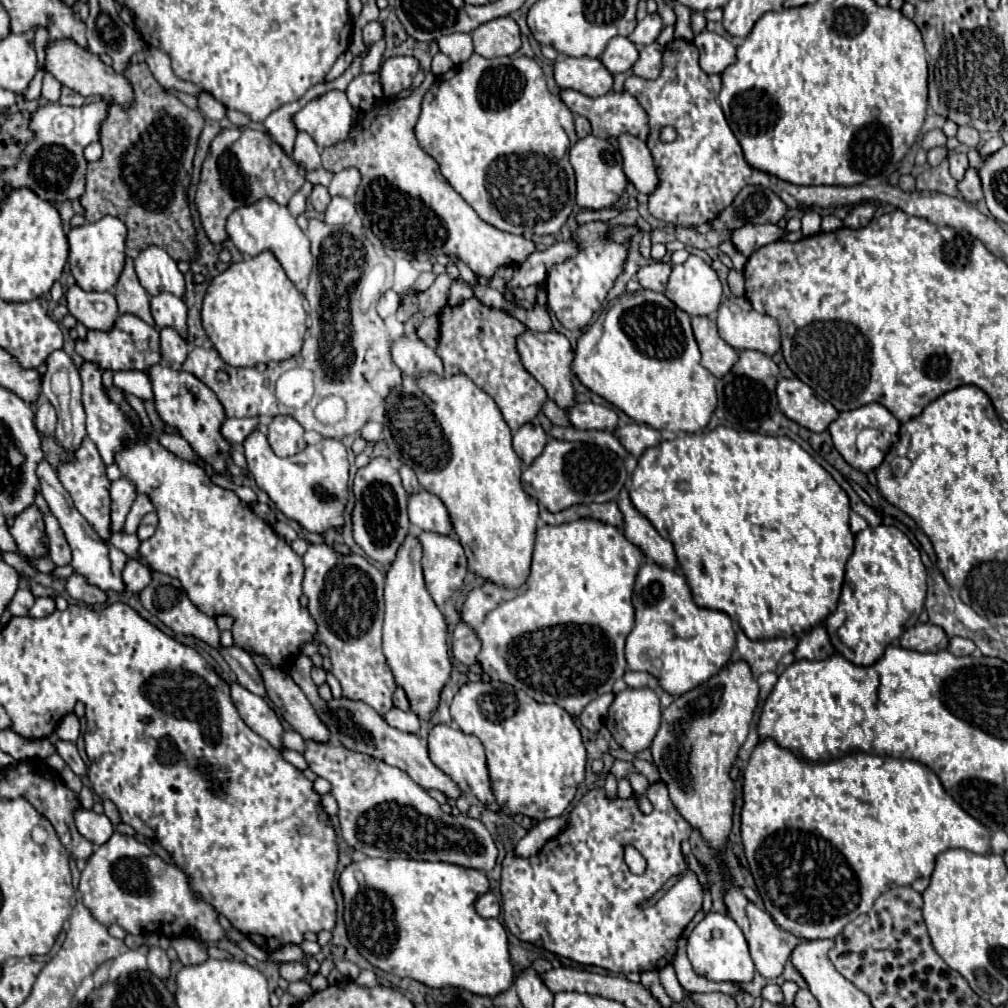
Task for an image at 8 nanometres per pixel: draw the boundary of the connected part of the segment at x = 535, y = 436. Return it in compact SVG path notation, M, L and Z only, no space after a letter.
M526 423L524 427L520 427L514 435L514 441L512 441L514 451L522 459L524 467L530 467L534 463L534 459L538 455L542 455L546 443L548 443L548 437L546 437L544 429L534 423Z

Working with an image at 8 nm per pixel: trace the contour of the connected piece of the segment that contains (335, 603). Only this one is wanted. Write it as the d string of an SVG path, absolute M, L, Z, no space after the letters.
M326 543L308 547L308 551L304 553L304 567L306 567L306 573L304 573L302 589L304 589L304 595L310 599L308 609L318 623L320 639L330 651L332 675L340 681L344 697L350 701L362 701L370 705L378 715L386 715L394 707L392 695L398 685L380 647L382 621L384 621L384 595L382 595L384 575L374 565L370 565L364 557L340 555Z

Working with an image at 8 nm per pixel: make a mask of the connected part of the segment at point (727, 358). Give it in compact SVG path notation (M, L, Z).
M692 317L690 321L692 321L696 343L698 343L700 353L702 353L700 363L714 377L724 377L738 359L736 349L720 339L716 323L710 317Z

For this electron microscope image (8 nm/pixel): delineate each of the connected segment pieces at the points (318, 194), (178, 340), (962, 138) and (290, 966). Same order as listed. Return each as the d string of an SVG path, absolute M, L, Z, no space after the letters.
M314 187L312 189L312 195L310 195L310 203L314 205L314 209L316 211L326 211L326 207L328 207L328 203L330 203L330 195L328 195L328 189L326 187Z
M164 327L160 329L160 351L162 359L170 363L182 363L188 355L188 343L174 327Z
M960 127L956 139L958 139L960 143L972 147L972 149L974 149L974 147L978 145L978 141L980 141L980 139L978 139L978 131L976 131L974 127Z
M282 963L280 965L280 977L284 977L288 983L300 981L306 975L308 967L304 963Z

